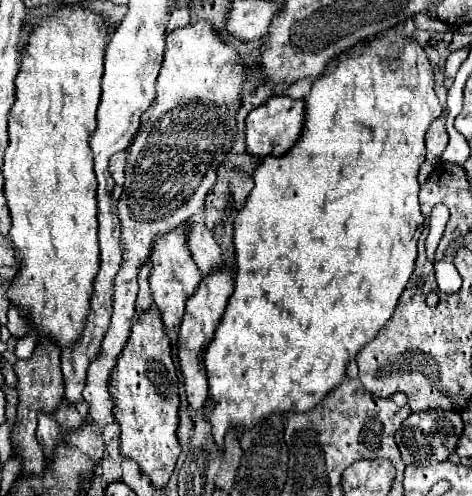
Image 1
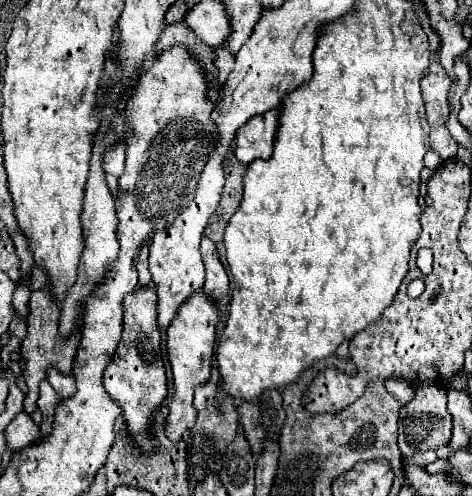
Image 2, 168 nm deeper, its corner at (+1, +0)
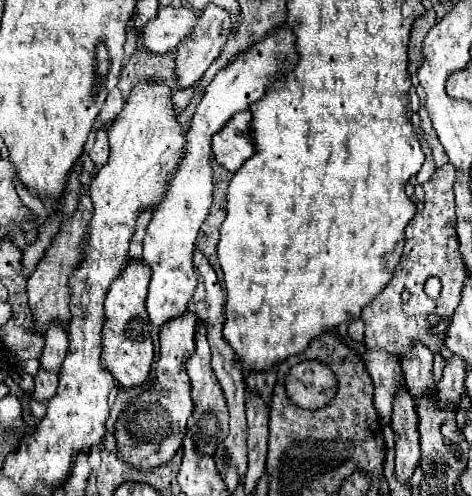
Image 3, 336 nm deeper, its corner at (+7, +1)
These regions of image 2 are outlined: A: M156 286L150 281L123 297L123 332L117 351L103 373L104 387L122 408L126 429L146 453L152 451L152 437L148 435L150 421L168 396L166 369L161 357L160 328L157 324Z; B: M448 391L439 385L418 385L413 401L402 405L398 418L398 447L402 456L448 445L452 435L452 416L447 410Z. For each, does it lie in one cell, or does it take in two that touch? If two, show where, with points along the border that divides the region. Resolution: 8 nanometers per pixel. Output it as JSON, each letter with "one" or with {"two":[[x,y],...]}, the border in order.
{"A":"one","B":"one"}

